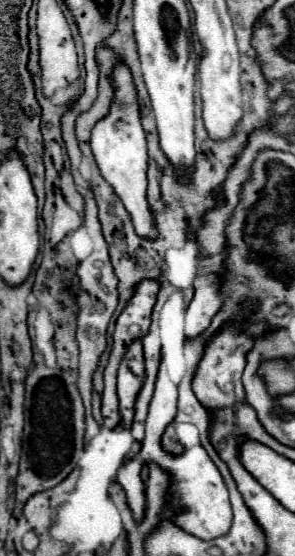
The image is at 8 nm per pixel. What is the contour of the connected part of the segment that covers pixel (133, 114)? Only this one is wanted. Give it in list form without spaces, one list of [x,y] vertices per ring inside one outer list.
[[[117,65],[113,71],[115,79],[115,101],[111,105],[111,111],[107,117],[103,117],[95,127],[91,135],[91,149],[97,161],[97,167],[103,175],[103,179],[111,185],[111,189],[121,197],[125,209],[131,215],[135,233],[145,239],[157,239],[157,227],[153,213],[147,203],[147,141],[145,131],[141,127],[139,119],[139,107],[137,107],[137,91],[133,85],[133,77],[127,69],[127,65]]]

